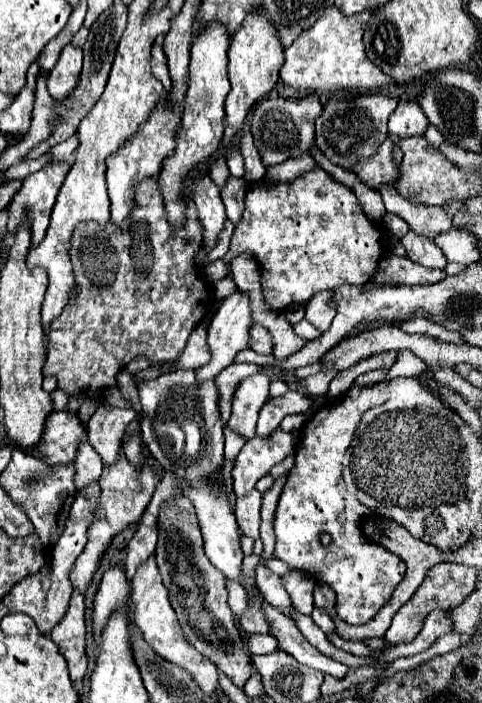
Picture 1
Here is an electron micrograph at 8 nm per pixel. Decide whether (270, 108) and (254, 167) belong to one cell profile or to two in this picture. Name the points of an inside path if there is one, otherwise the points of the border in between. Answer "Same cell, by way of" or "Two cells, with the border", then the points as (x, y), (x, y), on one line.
Two cells, with the border (250, 131), (254, 139), (255, 147), (257, 147), (257, 149), (259, 150), (263, 163), (265, 163), (265, 165), (267, 166)

